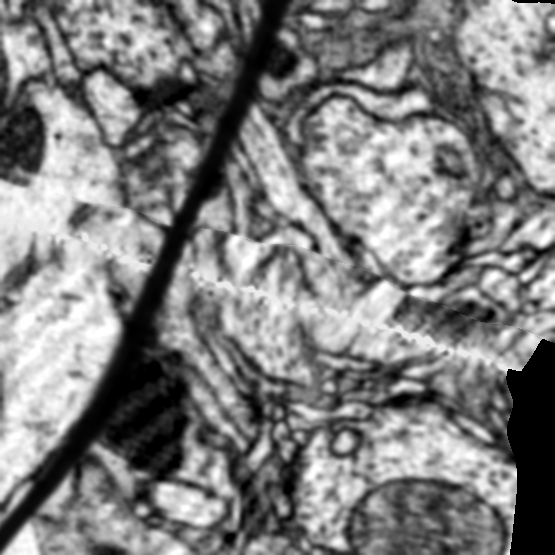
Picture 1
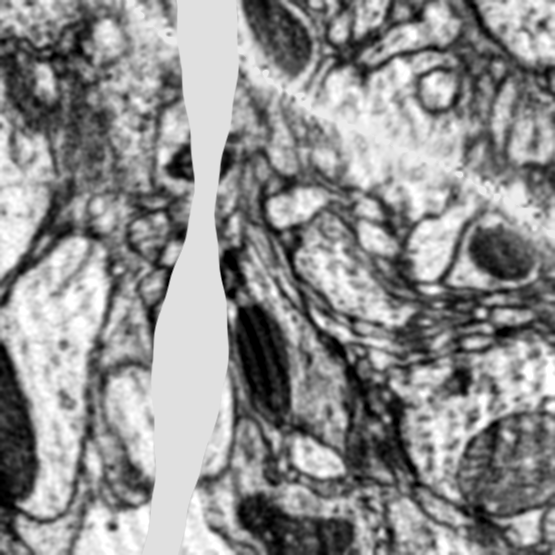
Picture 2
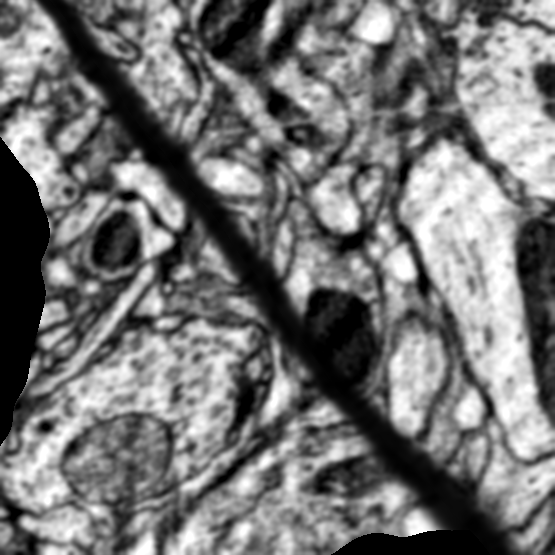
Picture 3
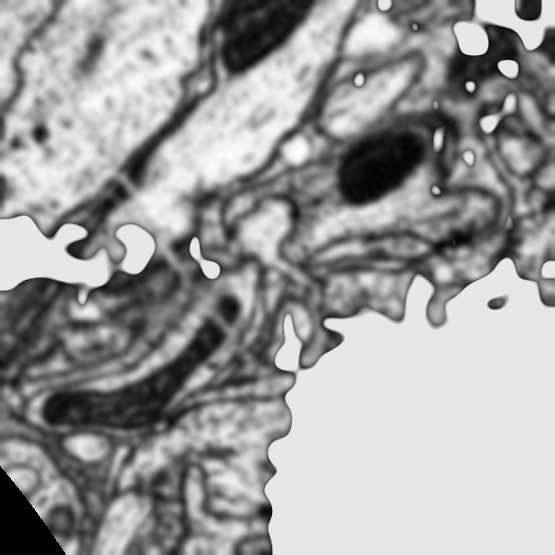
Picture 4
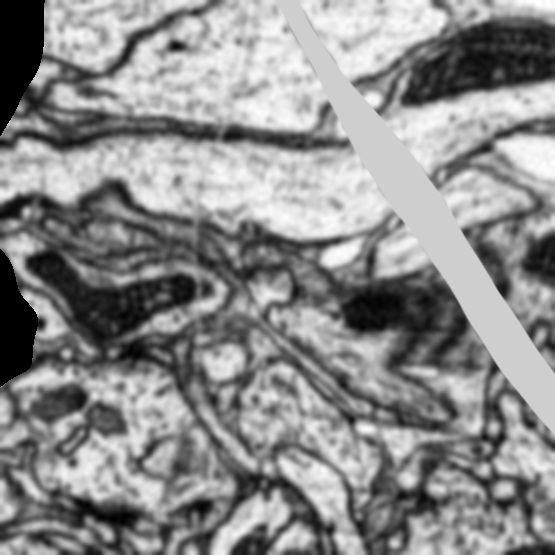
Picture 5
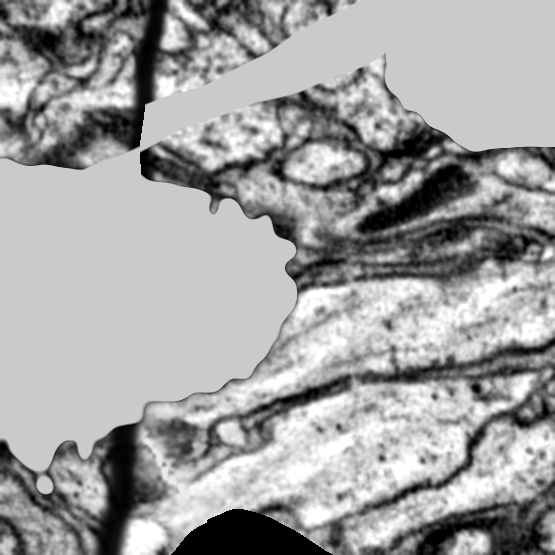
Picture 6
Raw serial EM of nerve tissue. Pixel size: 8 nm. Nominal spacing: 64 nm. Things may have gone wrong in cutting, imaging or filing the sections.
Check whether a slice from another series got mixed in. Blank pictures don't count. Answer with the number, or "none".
none

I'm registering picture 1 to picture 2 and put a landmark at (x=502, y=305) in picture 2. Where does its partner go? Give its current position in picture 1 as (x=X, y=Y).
(x=395, y=375)

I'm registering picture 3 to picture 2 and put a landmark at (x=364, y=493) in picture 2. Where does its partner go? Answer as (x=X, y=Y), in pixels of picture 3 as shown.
(x=299, y=447)

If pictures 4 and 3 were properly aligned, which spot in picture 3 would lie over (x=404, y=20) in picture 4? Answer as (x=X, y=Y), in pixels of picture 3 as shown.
(x=443, y=441)

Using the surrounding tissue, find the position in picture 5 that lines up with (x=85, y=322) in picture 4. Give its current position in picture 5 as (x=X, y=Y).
(x=109, y=205)

